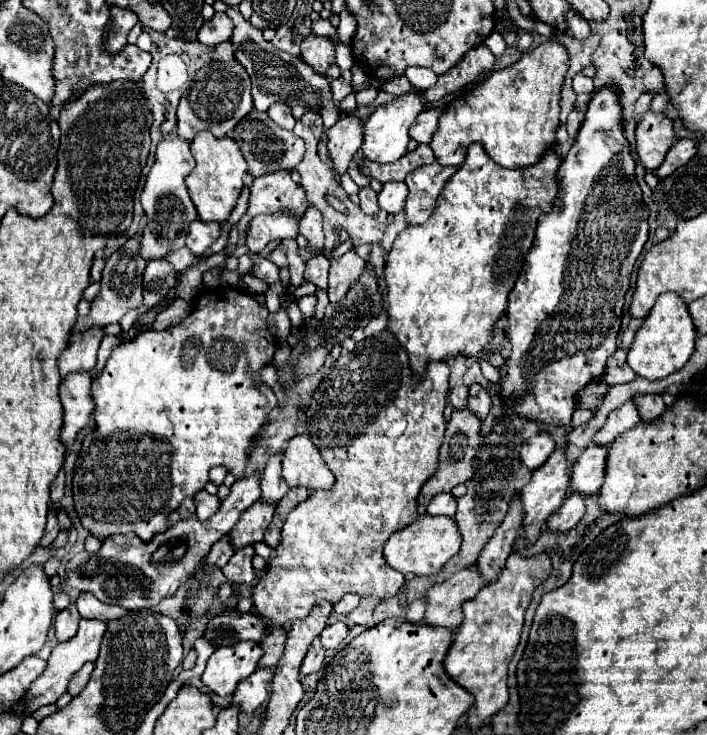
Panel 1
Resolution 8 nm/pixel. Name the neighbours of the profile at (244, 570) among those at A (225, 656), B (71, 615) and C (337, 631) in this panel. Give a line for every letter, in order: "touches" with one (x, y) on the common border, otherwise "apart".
A: apart
B: apart
C: apart

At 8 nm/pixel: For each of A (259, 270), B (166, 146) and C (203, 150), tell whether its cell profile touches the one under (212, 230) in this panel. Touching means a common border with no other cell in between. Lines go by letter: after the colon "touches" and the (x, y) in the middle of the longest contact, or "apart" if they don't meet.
A: apart
B: touches (188, 230)
C: touches (208, 222)

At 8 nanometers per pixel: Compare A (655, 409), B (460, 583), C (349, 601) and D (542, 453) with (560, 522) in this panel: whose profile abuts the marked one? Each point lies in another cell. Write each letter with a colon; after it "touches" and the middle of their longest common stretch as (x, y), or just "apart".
A: apart
B: apart
C: apart
D: apart

